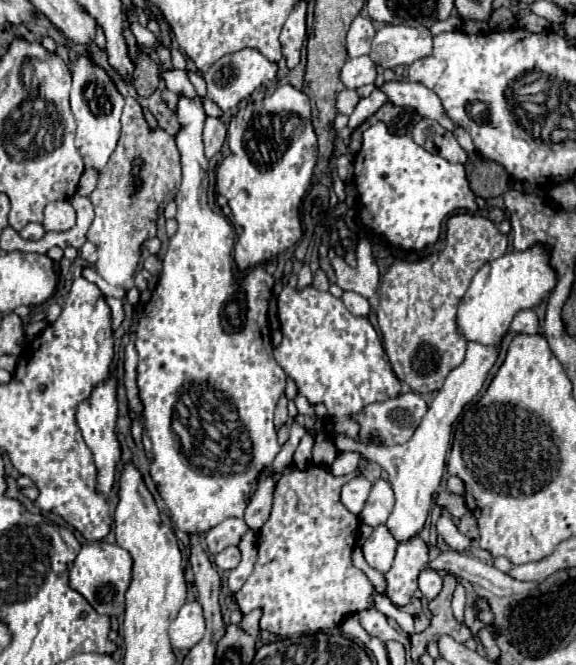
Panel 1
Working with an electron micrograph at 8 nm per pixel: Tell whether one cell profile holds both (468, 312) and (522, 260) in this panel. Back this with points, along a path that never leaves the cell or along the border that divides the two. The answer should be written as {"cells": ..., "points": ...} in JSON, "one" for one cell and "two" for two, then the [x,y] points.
{"cells":"one","points":[[473,309]]}

